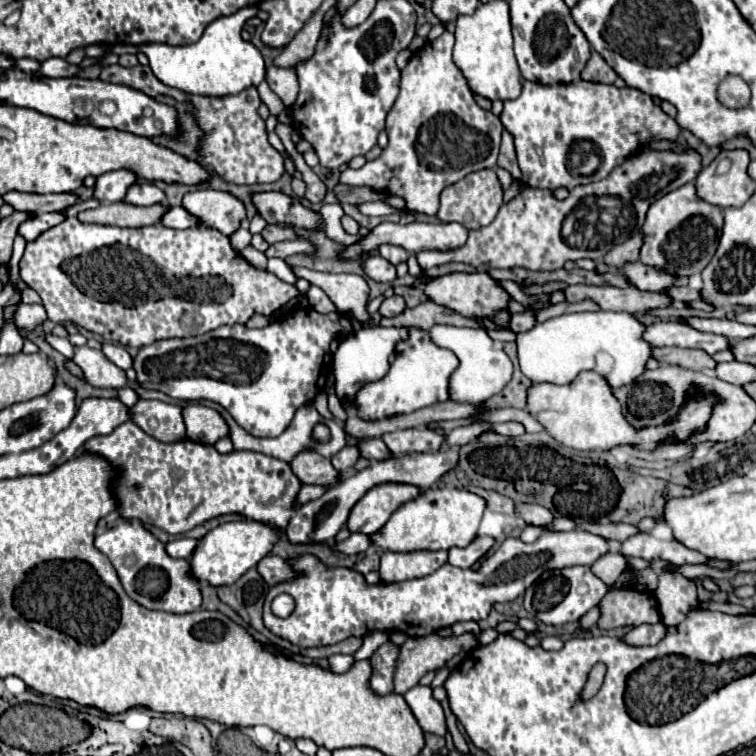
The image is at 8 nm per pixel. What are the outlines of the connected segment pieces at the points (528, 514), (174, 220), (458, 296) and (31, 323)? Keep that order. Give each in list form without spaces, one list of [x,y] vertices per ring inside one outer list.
[[[516,503],[516,513],[522,515],[526,519],[526,523],[530,525],[550,525],[554,521],[552,511],[544,509],[542,505],[524,505],[524,503]]]
[[[172,207],[164,215],[162,225],[172,229],[188,229],[188,227],[200,227],[200,221],[198,217],[192,217],[192,213],[188,213],[184,207]]]
[[[452,273],[444,277],[436,277],[426,285],[426,295],[438,305],[450,307],[452,311],[472,317],[472,319],[488,319],[492,317],[498,309],[506,309],[508,305],[508,293],[498,287],[498,283],[488,275],[488,273]]]
[[[20,303],[18,311],[14,315],[16,327],[22,327],[22,329],[34,329],[44,319],[46,319],[44,305],[24,305],[24,303]]]

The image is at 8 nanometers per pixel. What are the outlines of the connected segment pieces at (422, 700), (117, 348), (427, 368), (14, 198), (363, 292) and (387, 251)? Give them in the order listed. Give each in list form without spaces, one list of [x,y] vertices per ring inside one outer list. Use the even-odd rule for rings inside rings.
[[[416,685],[416,687],[408,689],[408,693],[404,693],[404,699],[426,733],[436,733],[436,735],[446,733],[444,711],[442,711],[440,703],[432,697],[432,687]]]
[[[104,343],[104,345],[102,345],[102,353],[104,353],[114,365],[118,365],[118,367],[124,369],[124,371],[132,367],[132,357],[130,357],[130,353],[128,353],[122,345]]]
[[[408,329],[408,339],[402,339],[400,345],[396,345],[396,359],[390,365],[390,371],[380,381],[370,381],[360,389],[360,393],[356,393],[356,415],[364,421],[382,421],[414,413],[434,403],[450,401],[448,377],[452,377],[452,369],[456,369],[456,365],[460,365],[458,357],[448,349],[432,345],[428,331]]]
[[[10,191],[4,195],[4,201],[10,203],[16,211],[32,211],[32,213],[48,213],[62,211],[80,201],[74,193],[58,193],[58,195],[36,195],[36,193],[18,193]]]
[[[292,267],[292,269],[298,277],[308,279],[312,285],[320,287],[342,313],[352,313],[360,323],[366,323],[370,319],[366,311],[370,289],[364,277],[352,273],[340,273],[340,275],[318,273],[304,267]]]
[[[380,245],[380,255],[384,259],[388,259],[392,265],[398,265],[400,261],[406,261],[408,259],[408,251],[406,249],[400,249],[398,245]]]

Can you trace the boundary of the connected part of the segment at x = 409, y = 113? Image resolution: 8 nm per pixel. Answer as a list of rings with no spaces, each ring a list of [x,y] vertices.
[[[444,31],[436,41],[428,41],[422,49],[418,49],[412,55],[408,65],[402,69],[400,95],[386,117],[388,147],[376,161],[368,161],[362,169],[344,169],[340,173],[340,183],[356,187],[366,185],[372,187],[374,191],[388,191],[392,195],[404,197],[408,211],[436,215],[438,197],[448,185],[464,179],[474,171],[496,165],[504,127],[492,111],[482,109],[474,101],[474,95],[468,89],[468,81],[464,81],[464,75],[452,61],[452,47],[454,47],[454,35],[450,31]]]

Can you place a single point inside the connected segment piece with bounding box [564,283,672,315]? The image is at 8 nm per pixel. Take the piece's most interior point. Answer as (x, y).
(609, 298)

